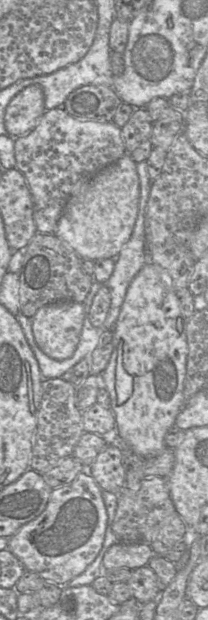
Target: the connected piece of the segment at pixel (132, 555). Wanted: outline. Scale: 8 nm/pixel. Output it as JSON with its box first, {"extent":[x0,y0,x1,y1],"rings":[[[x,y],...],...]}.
{"extent":[102,543,154,570],"rings":[[[121,543],[109,547],[104,554],[102,567],[104,570],[129,568],[136,569],[148,564],[154,556],[150,545],[146,543]]]}

